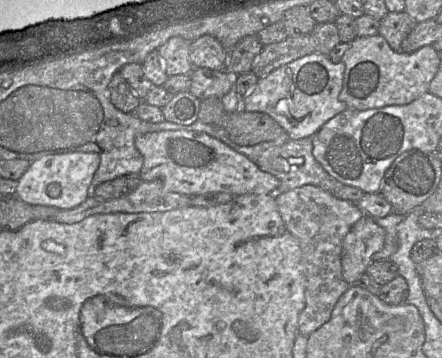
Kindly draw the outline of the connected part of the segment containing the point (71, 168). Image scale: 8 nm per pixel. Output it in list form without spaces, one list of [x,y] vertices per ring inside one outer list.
[[[71,152],[46,155],[31,162],[18,180],[16,197],[31,205],[52,206],[59,210],[72,209],[92,193],[91,182],[100,164],[97,152]]]

